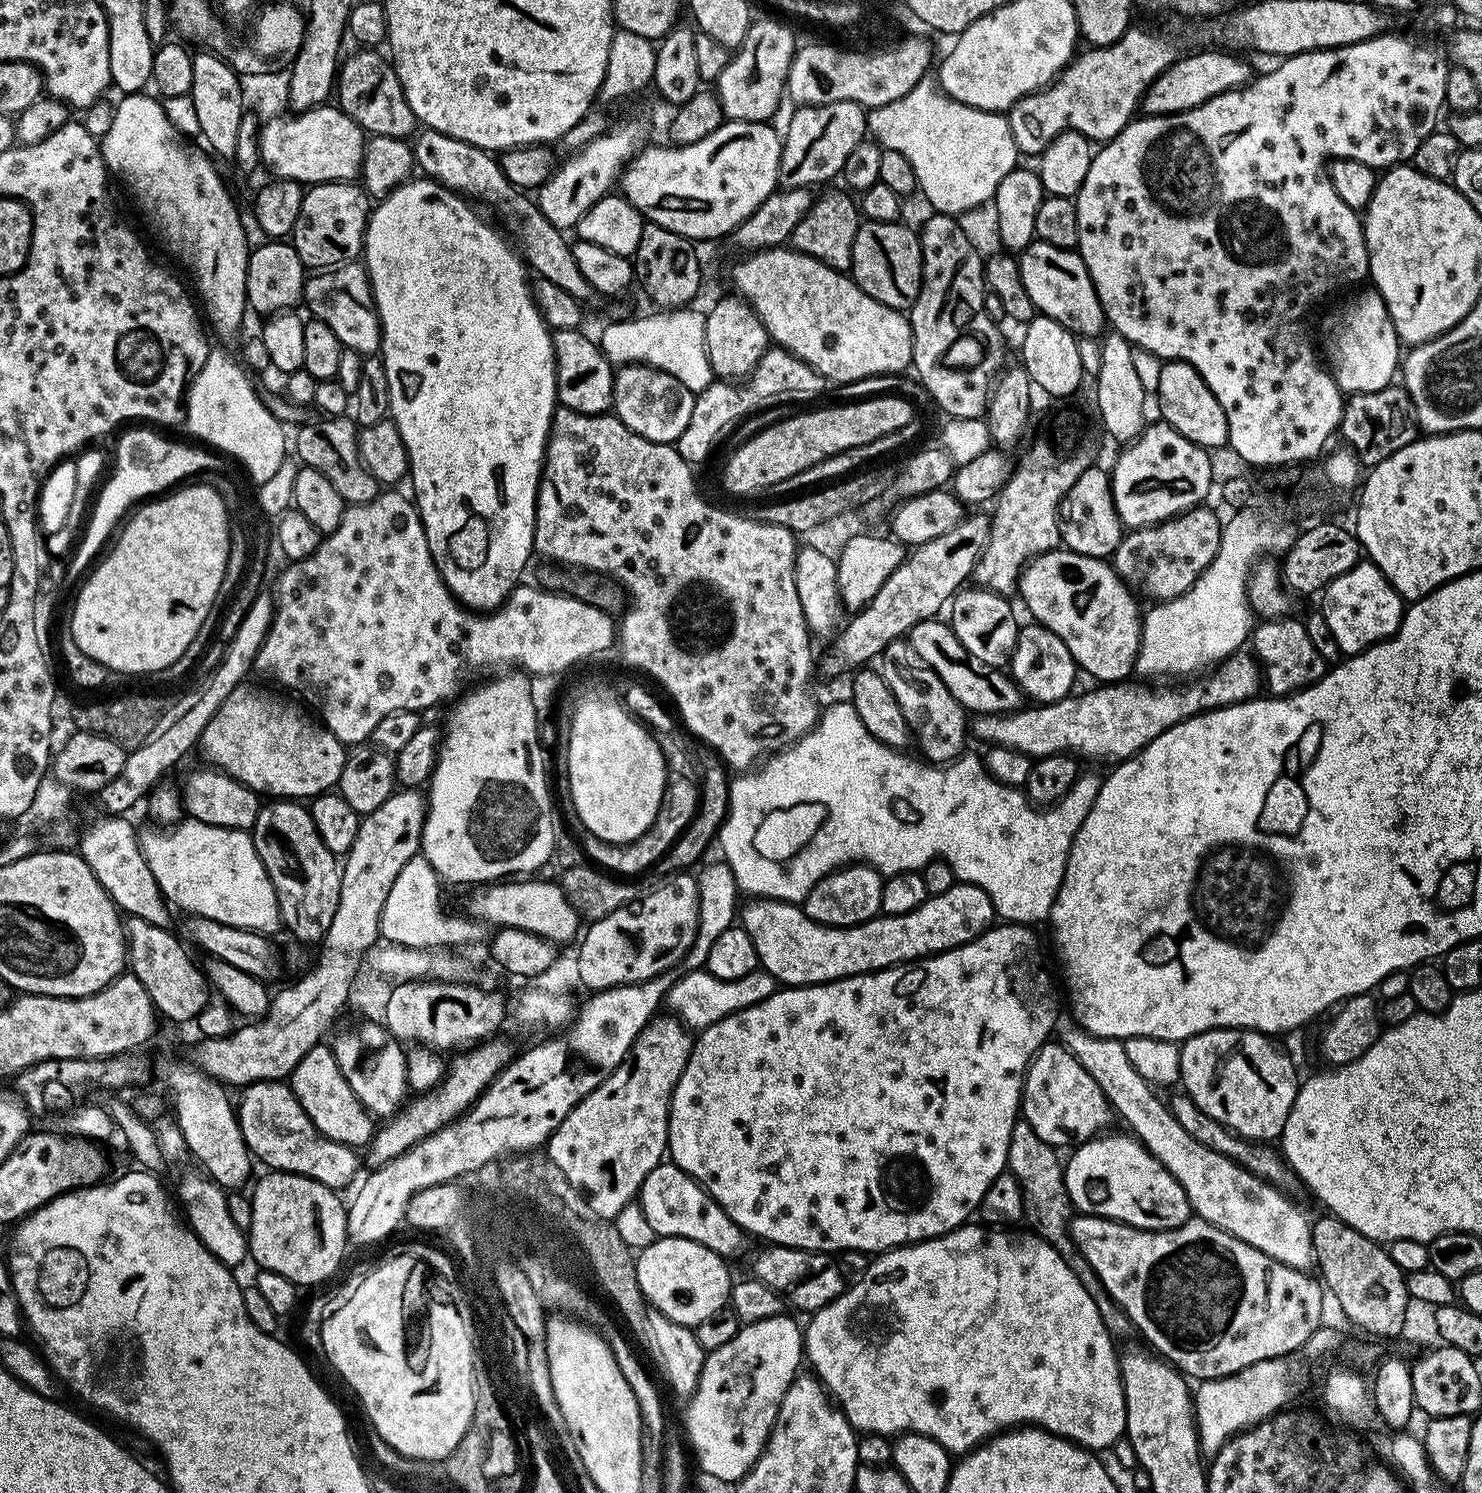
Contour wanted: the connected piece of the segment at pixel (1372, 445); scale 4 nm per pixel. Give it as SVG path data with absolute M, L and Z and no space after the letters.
M1393 382L1382 390L1349 395L1338 432L1339 435L1344 435L1343 443L1356 453L1361 465L1371 466L1390 458L1390 454L1402 450L1402 446L1406 446L1418 436L1418 425L1416 416L1412 413L1408 391L1399 383Z

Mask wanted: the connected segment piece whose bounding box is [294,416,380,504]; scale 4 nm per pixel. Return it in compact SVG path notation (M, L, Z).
M348 416L325 417L322 422L305 423L296 431L294 446L305 467L326 474L337 487L338 494L343 496L345 503L361 504L372 501L380 493L380 483L364 468L357 454L357 438L359 429L356 422Z

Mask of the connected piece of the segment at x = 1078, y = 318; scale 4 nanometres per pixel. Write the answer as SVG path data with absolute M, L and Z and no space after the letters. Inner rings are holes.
M1033 239L1018 256L1022 284L1037 311L1054 318L1061 326L1070 329L1073 335L1099 337L1106 328L1107 320L1089 271L1077 251L1050 245Z

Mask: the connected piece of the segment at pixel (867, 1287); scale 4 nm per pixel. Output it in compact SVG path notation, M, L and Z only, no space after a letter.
M965 1223L963 1226L955 1228L953 1232L948 1232L944 1236L935 1236L933 1240L922 1240L918 1244L909 1244L902 1248L890 1248L886 1252L879 1253L873 1259L876 1261L861 1274L860 1281L857 1284L849 1283L845 1287L844 1293L838 1298L834 1298L834 1302L822 1306L822 1310L811 1313L809 1320L812 1321L809 1322L808 1328L806 1324L806 1327L803 1329L804 1356L806 1357L807 1367L809 1364L813 1368L809 1369L814 1373L816 1379L823 1384L824 1389L827 1390L829 1397L834 1401L836 1407L844 1413L844 1417L852 1423L852 1427L860 1434L875 1434L895 1438L905 1432L917 1432L923 1436L934 1438L934 1442L942 1445L949 1454L967 1454L973 1448L980 1447L984 1441L991 1440L993 1436L1005 1430L1011 1430L1017 1426L1039 1426L1045 1428L1048 1432L1052 1432L1055 1436L1066 1437L1073 1444L1080 1445L1081 1448L1087 1448L1089 1450L1101 1450L1100 1448L1111 1449L1116 1441L1125 1435L1126 1398L1124 1397L1124 1387L1122 1386L1122 1378L1120 1377L1118 1348L1112 1345L1115 1344L1114 1337L1106 1330L1106 1326L1102 1322L1102 1314L1098 1314L1098 1306L1094 1306L1094 1298L1090 1298L1090 1294L1086 1294L1086 1286L1082 1286L1082 1282L1076 1277L1074 1270L1070 1270L1070 1266L1058 1254L1058 1250L1051 1248L1039 1236L1035 1234L1027 1234L1028 1236L1007 1236L1004 1233L1007 1231L989 1230L979 1223L976 1223L977 1225L972 1223Z

